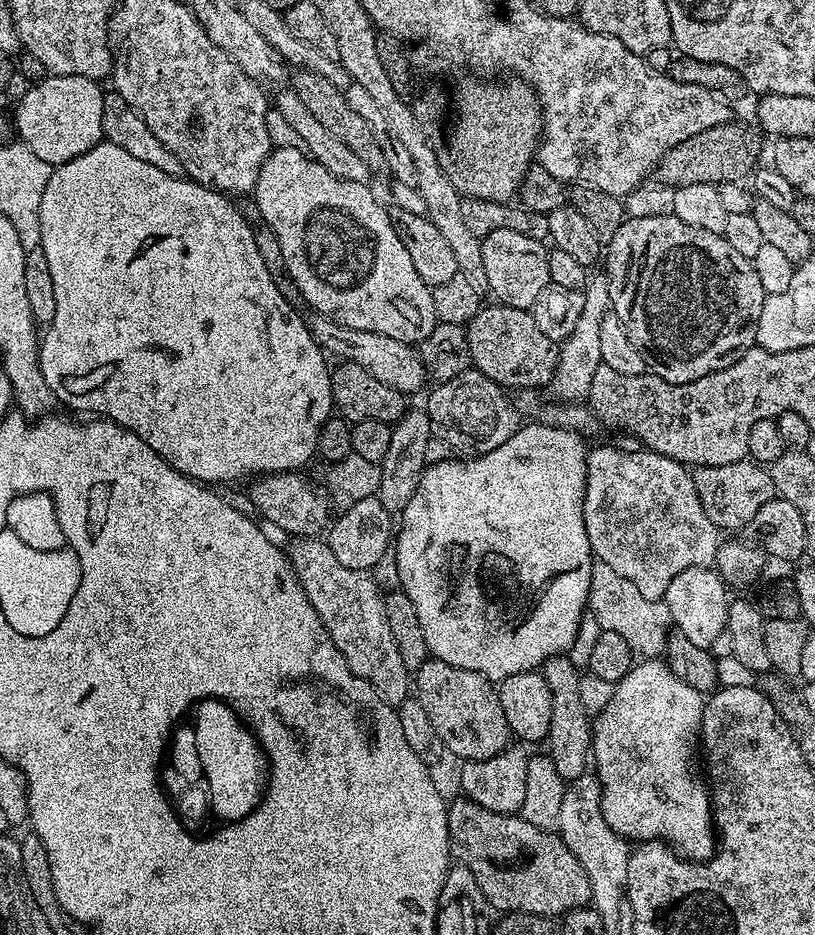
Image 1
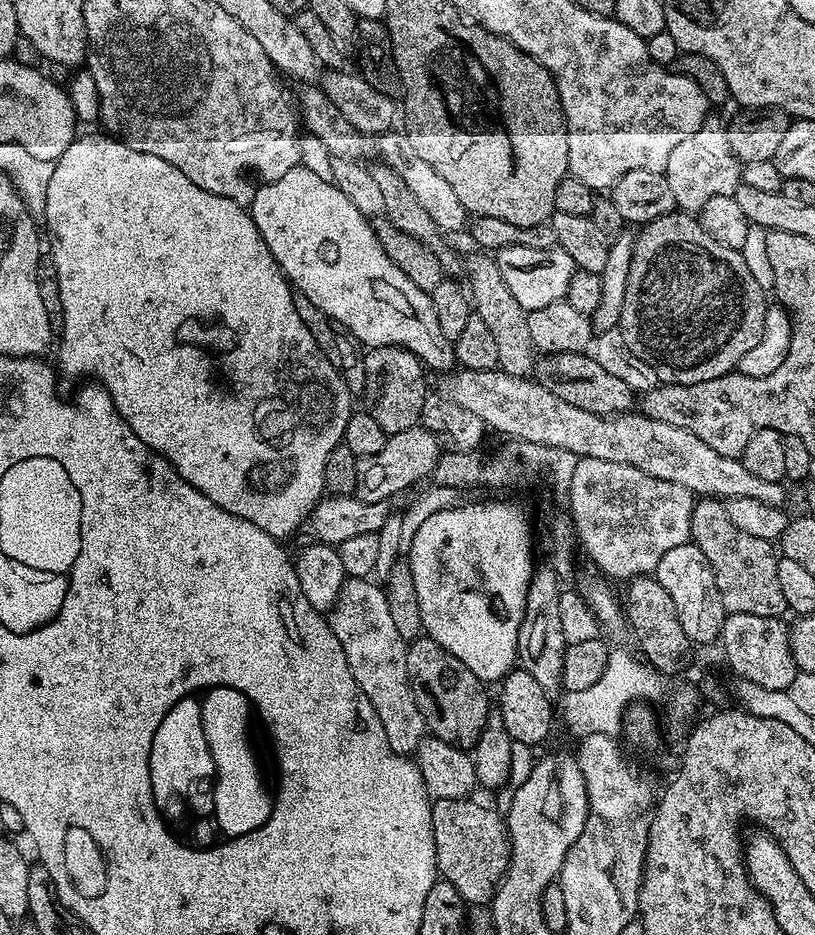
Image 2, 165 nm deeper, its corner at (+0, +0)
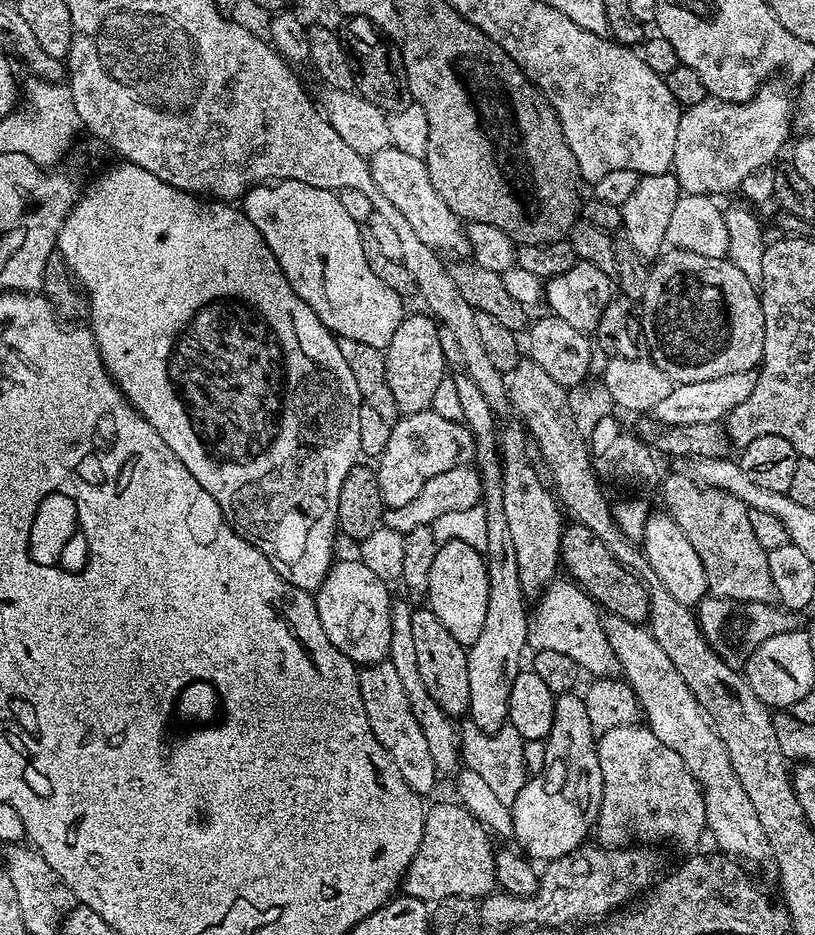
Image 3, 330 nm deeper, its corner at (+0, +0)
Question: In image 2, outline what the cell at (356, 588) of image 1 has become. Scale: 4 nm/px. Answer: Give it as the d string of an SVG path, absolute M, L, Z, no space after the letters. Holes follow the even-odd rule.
M368 578L345 579L326 619L338 642L342 642L342 650L346 654L346 662L350 662L354 682L358 682L362 694L370 698L370 706L374 706L382 722L382 730L386 730L386 742L390 742L399 756L411 757L426 737L426 729L422 710L418 710L418 702L414 702L406 666L408 644L394 626L387 591Z

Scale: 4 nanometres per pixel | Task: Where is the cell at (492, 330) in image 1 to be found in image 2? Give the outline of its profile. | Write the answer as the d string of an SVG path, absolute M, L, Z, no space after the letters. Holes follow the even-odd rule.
M567 352L566 354L544 354L535 361L534 379L537 384L546 386L562 402L570 402L570 406L580 406L599 416L619 416L633 411L634 393L622 378L610 374L598 366L595 355L583 352ZM633 399L633 400L632 400Z

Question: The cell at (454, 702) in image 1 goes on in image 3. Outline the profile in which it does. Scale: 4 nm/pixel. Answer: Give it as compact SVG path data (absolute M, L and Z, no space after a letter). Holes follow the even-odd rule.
M427 606L417 607L412 614L414 622L414 647L418 653L418 670L422 673L422 683L426 685L426 690L430 690L430 698L434 698L434 702L438 702L438 706L453 718L462 717L467 713L470 706L470 674L468 673L468 654L465 645L458 642L458 638L454 638L454 634L450 634L450 630L446 630L446 626L442 626L442 622L438 622L438 618Z

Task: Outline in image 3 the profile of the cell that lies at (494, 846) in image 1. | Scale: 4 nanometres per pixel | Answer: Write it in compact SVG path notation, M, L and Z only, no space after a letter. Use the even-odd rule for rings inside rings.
M460 802L455 804L436 804L427 809L424 821L424 837L411 866L402 881L402 888L407 895L416 896L419 900L439 902L446 898L455 896L470 896L483 898L491 896L497 891L496 882L496 853L492 848L493 837L487 828L472 814L464 808Z

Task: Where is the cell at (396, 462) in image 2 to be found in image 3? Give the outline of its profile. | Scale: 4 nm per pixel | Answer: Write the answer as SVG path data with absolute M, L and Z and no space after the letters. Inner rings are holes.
M431 410L401 415L392 425L390 442L386 442L386 450L375 465L385 509L414 502L430 478L438 478L438 474L446 474L446 470L467 465L475 454L476 437L463 423L442 418L442 414Z

